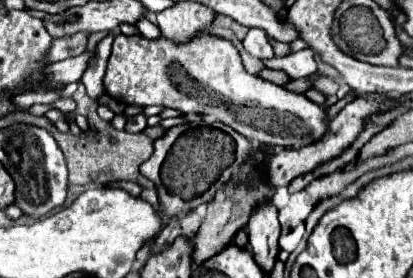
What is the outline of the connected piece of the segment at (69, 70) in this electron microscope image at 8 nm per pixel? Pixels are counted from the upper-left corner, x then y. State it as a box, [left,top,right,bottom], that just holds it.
[48,52,92,86]

